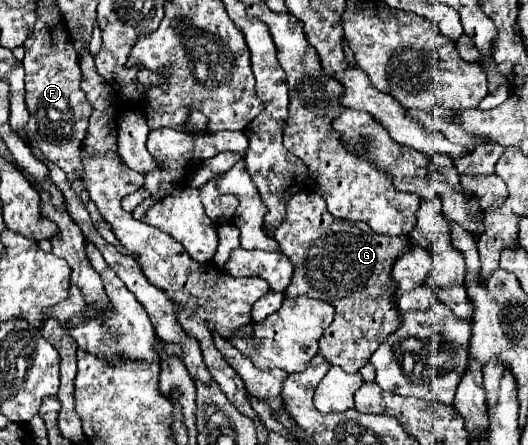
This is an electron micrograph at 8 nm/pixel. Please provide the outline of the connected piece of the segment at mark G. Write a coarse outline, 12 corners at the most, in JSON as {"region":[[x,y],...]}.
{"region":[[313,191],[275,231],[287,297],[327,301],[319,341],[357,373],[401,325],[391,267],[409,237],[331,219]]}

